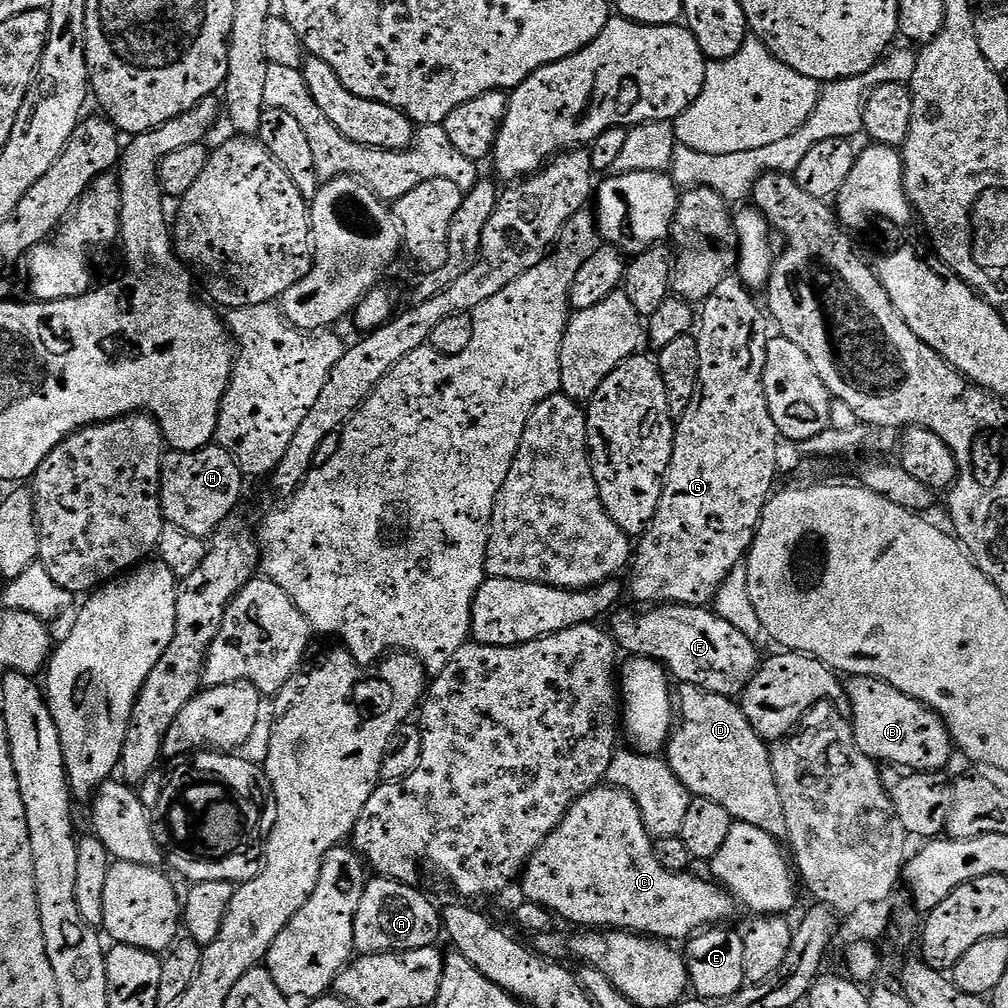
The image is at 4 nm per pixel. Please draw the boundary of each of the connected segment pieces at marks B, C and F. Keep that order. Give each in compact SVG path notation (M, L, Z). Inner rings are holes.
M849 676L846 704L852 707L850 723L858 750L881 765L897 764L919 772L939 772L952 760L954 745L944 720L932 708L902 694L894 686L869 676Z
M601 786L590 790L562 818L562 822L534 850L518 881L524 900L547 908L553 917L580 924L584 930L619 930L665 942L687 941L709 926L728 922L738 905L727 888L692 876L691 871L671 872L654 854L654 838L646 830L638 802L626 790Z
M662 604L641 611L644 612L641 616L623 608L613 611L610 616L610 631L617 645L632 656L656 660L668 669L671 679L680 684L736 698L762 663L762 655L756 649L757 641L746 638L742 630L734 630L734 626L711 607Z

